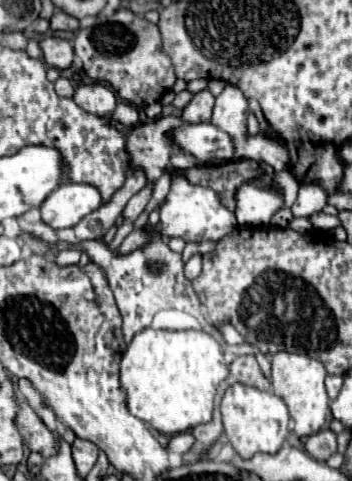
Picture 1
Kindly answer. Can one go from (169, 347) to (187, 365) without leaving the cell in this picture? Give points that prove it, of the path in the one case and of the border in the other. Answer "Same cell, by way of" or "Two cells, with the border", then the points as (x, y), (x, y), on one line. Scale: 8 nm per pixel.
Same cell, by way of (180, 358)

